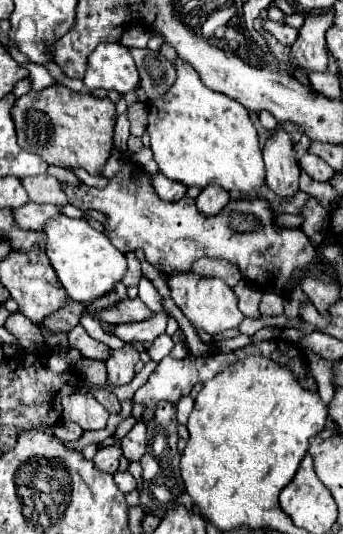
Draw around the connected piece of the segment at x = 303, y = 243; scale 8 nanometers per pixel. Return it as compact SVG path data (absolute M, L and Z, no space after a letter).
M112 148L100 176L108 178L104 188L88 188L84 184L72 186L66 182L60 182L60 186L68 202L78 210L96 210L106 216L102 226L120 252L144 250L144 260L166 276L188 270L196 260L210 256L234 262L244 278L268 278L268 286L286 286L294 268L310 264L316 256L312 242L300 228L282 228L276 224L266 198L230 200L228 206L214 216L198 214L192 198L182 198L178 202L160 200L154 192L150 174L136 162L124 160L122 152L116 148Z

